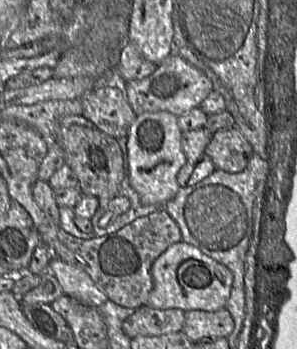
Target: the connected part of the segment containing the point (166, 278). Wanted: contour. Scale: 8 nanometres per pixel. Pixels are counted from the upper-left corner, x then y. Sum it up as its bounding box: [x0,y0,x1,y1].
[147,240,233,312]

